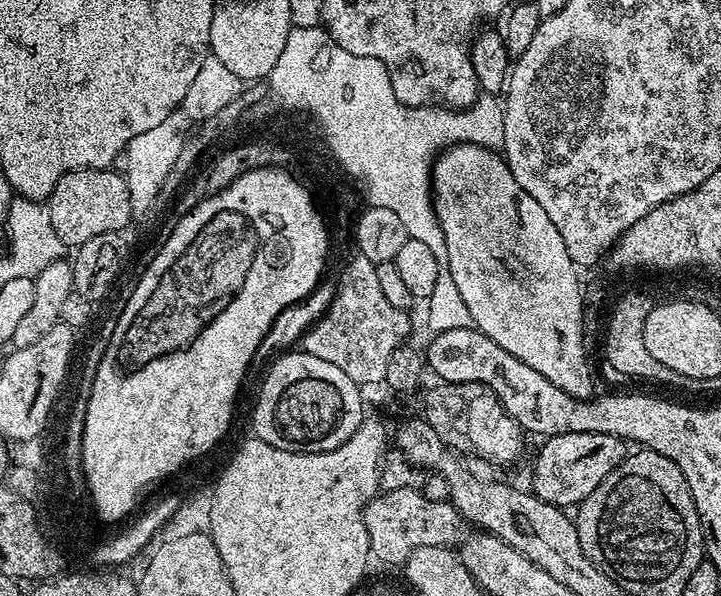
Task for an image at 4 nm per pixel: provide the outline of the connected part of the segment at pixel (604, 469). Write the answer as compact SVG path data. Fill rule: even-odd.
M571 432L561 436L549 436L543 441L540 453L536 456L536 465L532 468L531 491L538 498L565 510L578 506L594 490L598 482L610 474L610 470L622 463L626 455L625 441L610 434L597 432Z

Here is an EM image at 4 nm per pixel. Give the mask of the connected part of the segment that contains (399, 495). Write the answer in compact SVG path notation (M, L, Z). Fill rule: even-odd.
M403 488L402 490L381 491L379 494L371 497L368 503L364 505L368 509L368 528L371 529L372 542L375 544L376 552L380 556L388 557L388 560L400 560L409 548L418 544L439 543L442 540L455 541L457 539L458 528L462 525L462 518L455 507L448 501L431 501L424 496L423 491L415 488Z

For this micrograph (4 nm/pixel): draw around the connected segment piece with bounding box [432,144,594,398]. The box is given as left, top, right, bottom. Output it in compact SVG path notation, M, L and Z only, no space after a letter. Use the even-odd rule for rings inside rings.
M453 144L441 151L437 155L432 165L432 206L436 210L436 217L440 223L442 234L446 238L446 262L450 266L450 278L454 278L454 286L458 286L458 294L462 294L462 302L466 302L466 310L470 310L470 318L474 327L486 338L498 342L506 354L514 354L526 366L538 370L542 378L550 378L554 386L561 388L563 392L568 392L571 396L588 398L593 395L592 389L592 368L588 365L589 353L583 346L583 308L584 292L580 280L576 277L578 273L577 265L573 264L570 254L566 250L566 242L562 242L562 234L558 234L558 229L554 227L554 222L550 222L546 210L518 186L518 178L510 172L507 160L499 151L483 148L477 144Z

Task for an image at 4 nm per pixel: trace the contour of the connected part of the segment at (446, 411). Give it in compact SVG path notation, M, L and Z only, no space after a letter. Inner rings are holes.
M440 382L437 385L437 388L429 390L428 397L424 400L422 418L432 427L434 434L438 434L438 438L442 438L445 446L463 454L465 457L477 456L482 458L493 466L508 464L511 460L519 458L522 430L518 426L518 422L514 422L514 418L510 418L510 414L494 394L494 390L490 390L486 385L478 382L462 382L461 384Z

